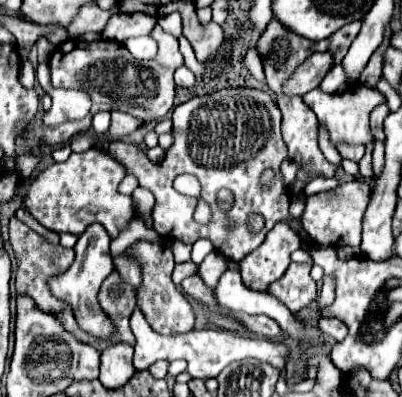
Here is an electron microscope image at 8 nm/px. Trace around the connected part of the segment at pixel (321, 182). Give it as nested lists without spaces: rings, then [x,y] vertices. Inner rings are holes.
[[[317,177],[313,179],[311,183],[307,183],[307,187],[303,189],[305,195],[315,195],[315,193],[321,193],[321,191],[329,191],[329,189],[335,189],[339,185],[339,181],[335,177],[327,179],[327,177]]]

